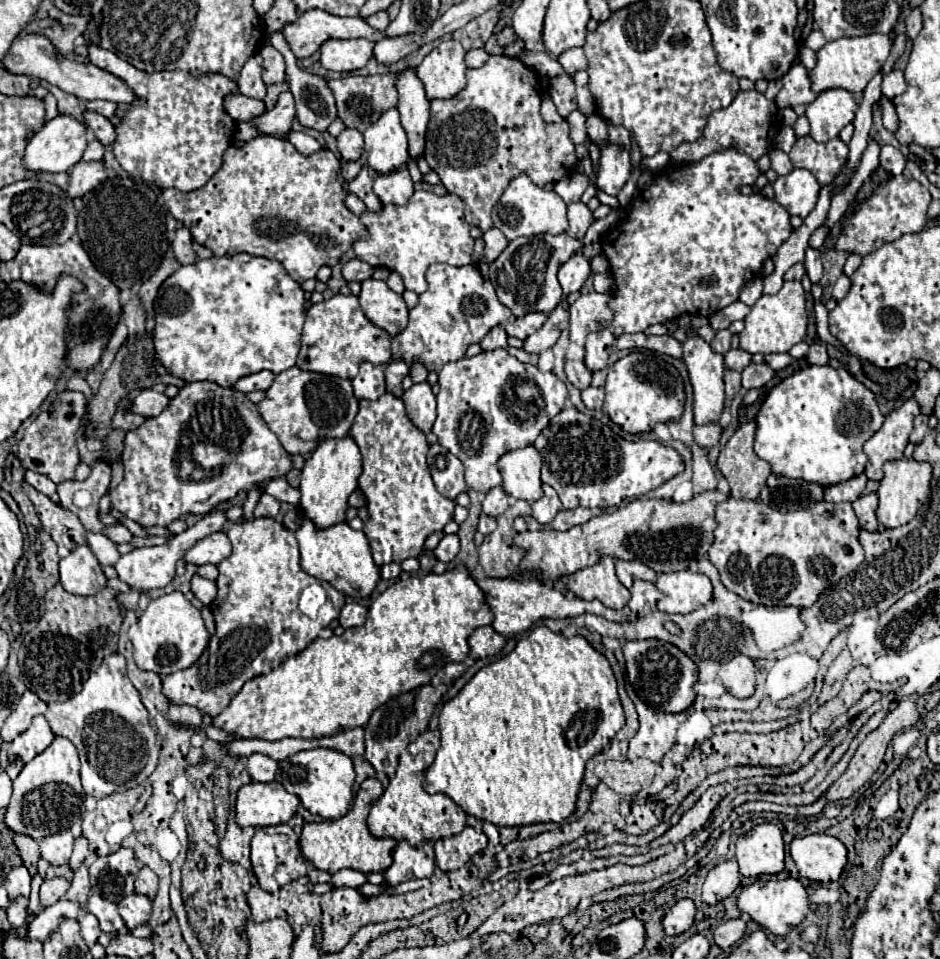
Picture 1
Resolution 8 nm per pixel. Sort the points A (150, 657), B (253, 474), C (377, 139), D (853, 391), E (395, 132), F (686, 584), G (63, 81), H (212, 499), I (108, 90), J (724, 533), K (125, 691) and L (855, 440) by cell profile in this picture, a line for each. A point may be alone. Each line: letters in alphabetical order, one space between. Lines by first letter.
A
B H
C E
D L
F
G I
J
K

